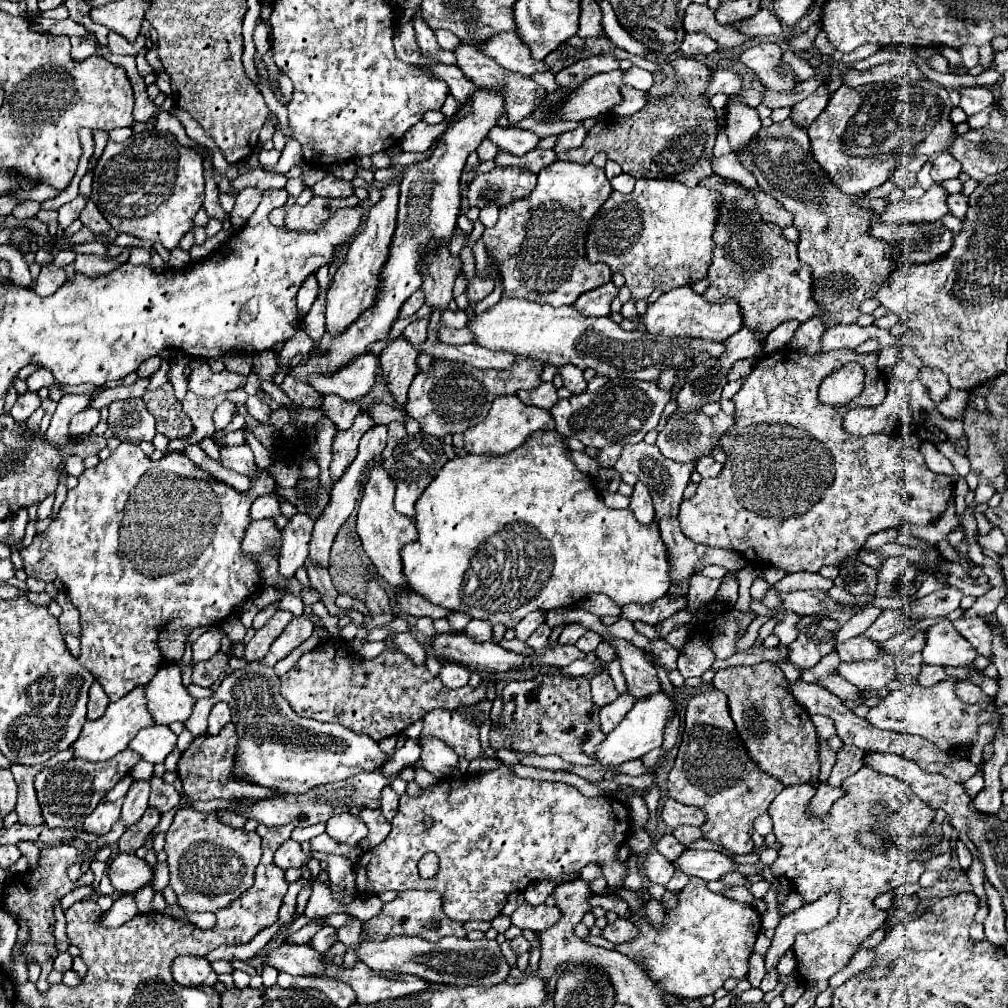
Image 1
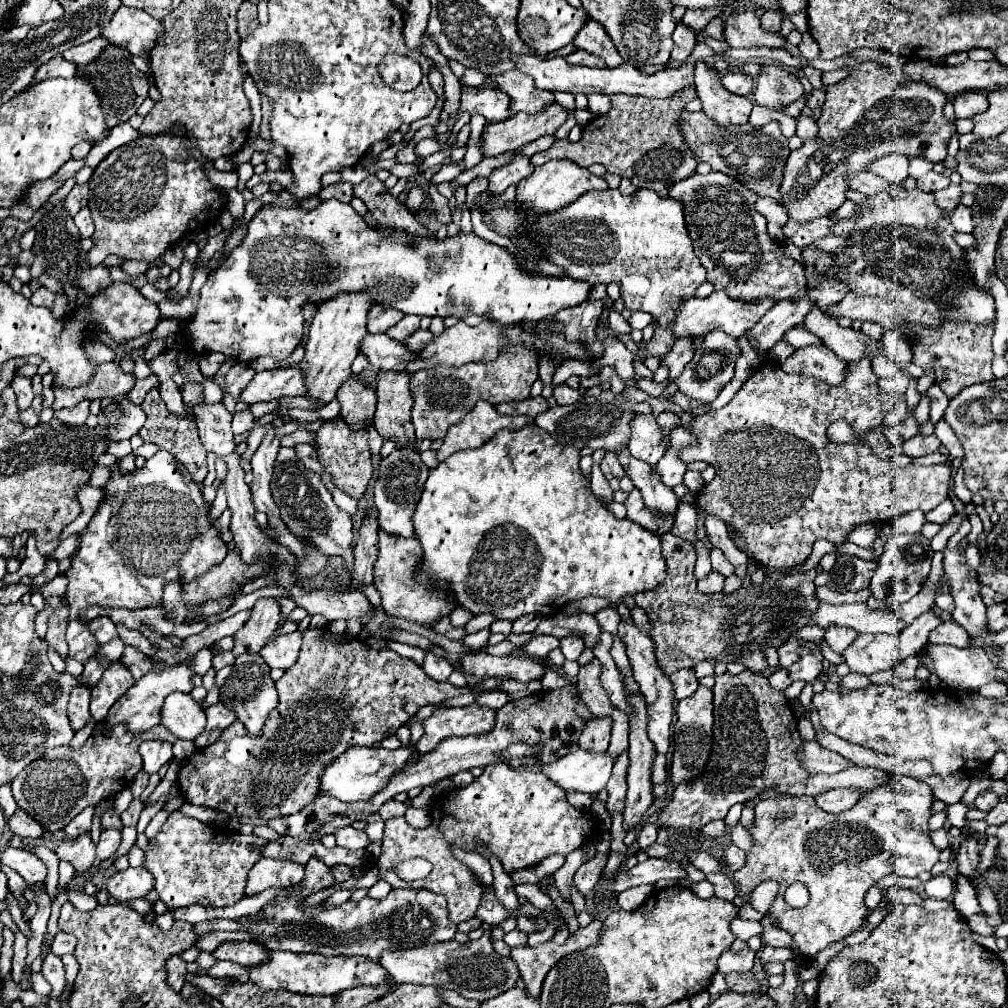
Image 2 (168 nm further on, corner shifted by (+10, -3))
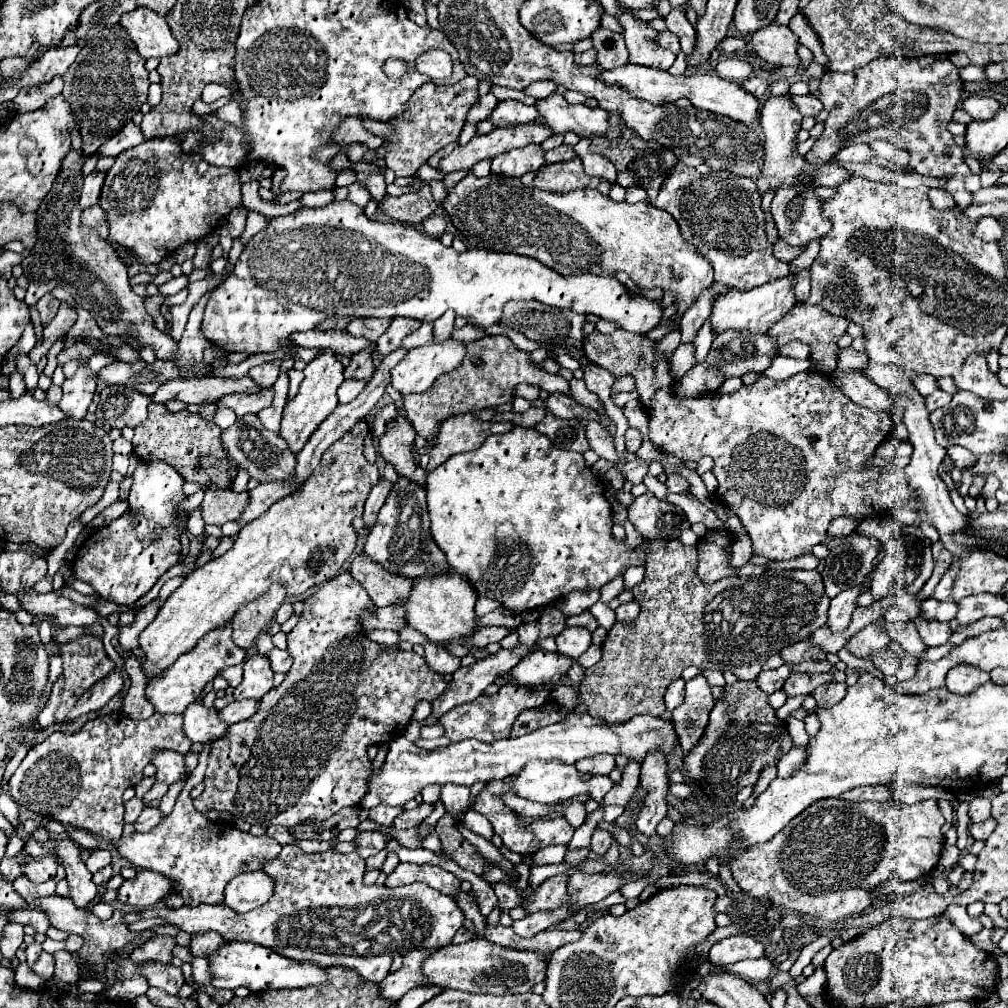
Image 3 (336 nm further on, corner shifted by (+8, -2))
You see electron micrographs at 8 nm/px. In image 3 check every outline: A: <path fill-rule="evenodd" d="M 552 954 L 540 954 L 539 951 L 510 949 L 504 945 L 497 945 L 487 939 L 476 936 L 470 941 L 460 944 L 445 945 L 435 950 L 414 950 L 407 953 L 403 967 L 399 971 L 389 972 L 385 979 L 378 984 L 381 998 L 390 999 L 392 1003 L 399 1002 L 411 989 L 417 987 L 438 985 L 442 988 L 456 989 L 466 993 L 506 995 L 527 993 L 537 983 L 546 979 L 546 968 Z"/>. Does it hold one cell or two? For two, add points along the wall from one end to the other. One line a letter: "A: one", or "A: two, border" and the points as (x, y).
A: two, border (435, 950), (421, 964), (421, 972), (430, 982)

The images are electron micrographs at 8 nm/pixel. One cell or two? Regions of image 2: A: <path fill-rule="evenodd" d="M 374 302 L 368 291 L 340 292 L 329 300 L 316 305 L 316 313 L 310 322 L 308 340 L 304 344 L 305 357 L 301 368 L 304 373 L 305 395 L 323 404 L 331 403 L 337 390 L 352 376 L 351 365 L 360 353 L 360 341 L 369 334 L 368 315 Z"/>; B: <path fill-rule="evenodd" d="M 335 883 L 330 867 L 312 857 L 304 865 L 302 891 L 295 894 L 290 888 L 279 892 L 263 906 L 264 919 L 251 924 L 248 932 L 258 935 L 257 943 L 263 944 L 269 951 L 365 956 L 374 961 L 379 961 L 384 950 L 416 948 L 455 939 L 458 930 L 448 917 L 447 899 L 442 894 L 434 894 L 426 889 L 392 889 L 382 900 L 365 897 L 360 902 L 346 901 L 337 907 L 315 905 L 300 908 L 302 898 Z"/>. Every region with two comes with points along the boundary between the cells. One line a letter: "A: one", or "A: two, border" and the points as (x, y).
A: one
B: one

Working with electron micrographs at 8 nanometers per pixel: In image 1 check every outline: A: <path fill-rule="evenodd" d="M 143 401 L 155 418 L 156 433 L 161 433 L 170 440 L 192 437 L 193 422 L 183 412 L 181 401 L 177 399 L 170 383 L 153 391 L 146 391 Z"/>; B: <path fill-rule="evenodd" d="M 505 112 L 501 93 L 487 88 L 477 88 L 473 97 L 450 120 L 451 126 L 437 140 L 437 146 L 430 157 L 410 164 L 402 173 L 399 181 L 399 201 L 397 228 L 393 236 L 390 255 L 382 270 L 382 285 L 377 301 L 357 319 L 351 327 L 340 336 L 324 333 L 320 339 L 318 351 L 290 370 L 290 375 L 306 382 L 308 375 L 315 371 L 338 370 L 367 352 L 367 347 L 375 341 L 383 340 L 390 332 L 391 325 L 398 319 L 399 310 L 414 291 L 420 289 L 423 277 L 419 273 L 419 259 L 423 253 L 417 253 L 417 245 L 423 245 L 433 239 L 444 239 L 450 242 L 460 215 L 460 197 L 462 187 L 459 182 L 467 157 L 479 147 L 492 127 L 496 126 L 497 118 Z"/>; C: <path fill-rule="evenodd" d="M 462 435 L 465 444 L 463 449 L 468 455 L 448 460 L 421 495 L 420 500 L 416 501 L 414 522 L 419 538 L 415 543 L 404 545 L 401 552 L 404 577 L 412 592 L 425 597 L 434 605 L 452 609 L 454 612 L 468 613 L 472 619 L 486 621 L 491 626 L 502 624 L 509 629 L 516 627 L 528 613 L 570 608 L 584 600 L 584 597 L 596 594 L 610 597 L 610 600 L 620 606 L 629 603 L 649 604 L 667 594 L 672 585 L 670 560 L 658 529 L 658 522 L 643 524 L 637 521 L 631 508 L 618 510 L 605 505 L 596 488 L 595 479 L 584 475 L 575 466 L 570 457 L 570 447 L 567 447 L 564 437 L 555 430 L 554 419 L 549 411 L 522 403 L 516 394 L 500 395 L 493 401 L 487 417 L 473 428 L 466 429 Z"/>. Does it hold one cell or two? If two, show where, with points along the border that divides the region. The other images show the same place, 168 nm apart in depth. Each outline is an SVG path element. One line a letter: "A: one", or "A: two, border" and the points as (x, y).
A: one
B: one
C: two, border (554, 430), (536, 430), (520, 445), (504, 454), (468, 454)

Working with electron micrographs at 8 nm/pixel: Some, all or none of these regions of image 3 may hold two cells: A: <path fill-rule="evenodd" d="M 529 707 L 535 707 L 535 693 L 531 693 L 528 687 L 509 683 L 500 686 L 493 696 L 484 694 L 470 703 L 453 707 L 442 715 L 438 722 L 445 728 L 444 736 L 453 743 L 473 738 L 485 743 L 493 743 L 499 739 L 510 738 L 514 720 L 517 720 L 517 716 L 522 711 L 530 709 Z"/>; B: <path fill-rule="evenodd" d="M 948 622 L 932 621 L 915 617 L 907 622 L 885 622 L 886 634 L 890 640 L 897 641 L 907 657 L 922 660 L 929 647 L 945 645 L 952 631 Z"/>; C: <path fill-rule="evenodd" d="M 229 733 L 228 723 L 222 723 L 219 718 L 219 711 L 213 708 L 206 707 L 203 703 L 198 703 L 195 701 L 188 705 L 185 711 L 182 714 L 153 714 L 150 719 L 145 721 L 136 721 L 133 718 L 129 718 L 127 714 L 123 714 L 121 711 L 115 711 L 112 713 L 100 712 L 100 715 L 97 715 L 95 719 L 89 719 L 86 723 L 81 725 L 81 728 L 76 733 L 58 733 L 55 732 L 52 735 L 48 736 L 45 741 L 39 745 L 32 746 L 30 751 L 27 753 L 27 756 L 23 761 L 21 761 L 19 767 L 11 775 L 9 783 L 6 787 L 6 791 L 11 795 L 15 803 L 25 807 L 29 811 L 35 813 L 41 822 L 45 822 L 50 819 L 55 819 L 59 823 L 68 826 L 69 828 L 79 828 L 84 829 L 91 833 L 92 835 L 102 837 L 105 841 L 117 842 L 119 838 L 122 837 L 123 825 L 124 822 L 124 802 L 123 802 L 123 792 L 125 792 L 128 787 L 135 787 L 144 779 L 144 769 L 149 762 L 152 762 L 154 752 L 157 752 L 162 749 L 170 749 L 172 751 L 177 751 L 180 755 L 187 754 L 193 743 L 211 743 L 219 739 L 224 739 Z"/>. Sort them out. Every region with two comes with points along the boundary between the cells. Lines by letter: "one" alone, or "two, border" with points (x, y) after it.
A: one
B: two, border (912, 621), (919, 635), (927, 648)
C: two, border (182, 714), (182, 727), (191, 744)

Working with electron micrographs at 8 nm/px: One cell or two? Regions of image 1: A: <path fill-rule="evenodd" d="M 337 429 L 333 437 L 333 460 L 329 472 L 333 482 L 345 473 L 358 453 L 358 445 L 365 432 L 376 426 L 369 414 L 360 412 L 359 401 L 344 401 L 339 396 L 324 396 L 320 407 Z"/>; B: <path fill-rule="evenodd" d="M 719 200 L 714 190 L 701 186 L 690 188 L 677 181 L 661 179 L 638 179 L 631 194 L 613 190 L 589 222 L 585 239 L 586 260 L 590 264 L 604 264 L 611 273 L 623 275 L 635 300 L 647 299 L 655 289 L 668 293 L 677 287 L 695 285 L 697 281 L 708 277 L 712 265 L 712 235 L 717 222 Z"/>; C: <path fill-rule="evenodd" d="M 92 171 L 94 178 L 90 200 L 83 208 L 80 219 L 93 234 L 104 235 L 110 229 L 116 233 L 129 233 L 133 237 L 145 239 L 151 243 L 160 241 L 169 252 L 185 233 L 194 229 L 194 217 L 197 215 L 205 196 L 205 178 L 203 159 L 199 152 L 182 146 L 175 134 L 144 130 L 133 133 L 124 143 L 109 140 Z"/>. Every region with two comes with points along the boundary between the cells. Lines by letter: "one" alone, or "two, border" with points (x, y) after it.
A: two, border (359, 411), (347, 429), (337, 430)
B: one
C: two, border (90, 200), (102, 214), (110, 228)

